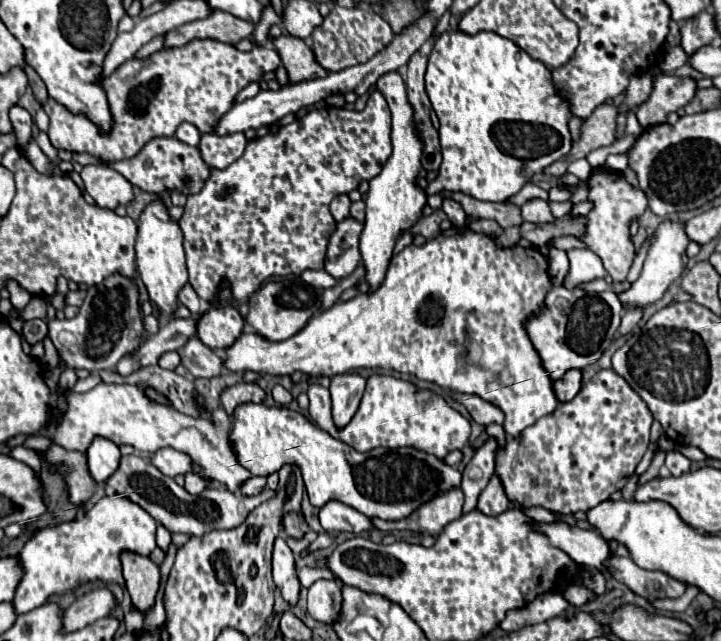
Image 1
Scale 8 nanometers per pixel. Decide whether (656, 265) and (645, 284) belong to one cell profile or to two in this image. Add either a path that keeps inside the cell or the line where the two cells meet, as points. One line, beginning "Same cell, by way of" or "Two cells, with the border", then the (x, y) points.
Same cell, by way of (650, 275)

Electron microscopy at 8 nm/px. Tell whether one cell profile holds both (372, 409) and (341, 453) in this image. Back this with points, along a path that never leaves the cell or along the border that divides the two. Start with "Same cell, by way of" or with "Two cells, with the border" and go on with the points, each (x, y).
Two cells, with the border (324, 430), (333, 438), (342, 440), (345, 444), (349, 444), (349, 446), (356, 448), (359, 452), (368, 452), (373, 448), (380, 447)

